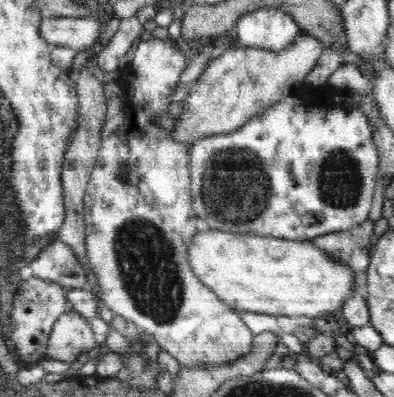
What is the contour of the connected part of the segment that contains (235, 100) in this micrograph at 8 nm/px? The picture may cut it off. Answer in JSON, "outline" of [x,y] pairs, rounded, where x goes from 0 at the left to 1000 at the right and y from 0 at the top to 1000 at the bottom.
{"outline":[[[772,78],[746,116],[718,131],[673,131],[596,108],[561,141],[538,146],[495,217],[480,222],[485,242],[470,252],[470,282],[439,327],[444,348],[492,368],[505,350],[602,327],[632,300],[713,259],[744,232],[744,217],[769,222],[769,202],[805,164],[822,126],[805,96]]]}

